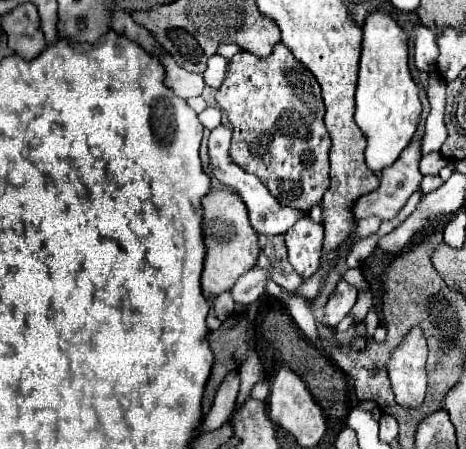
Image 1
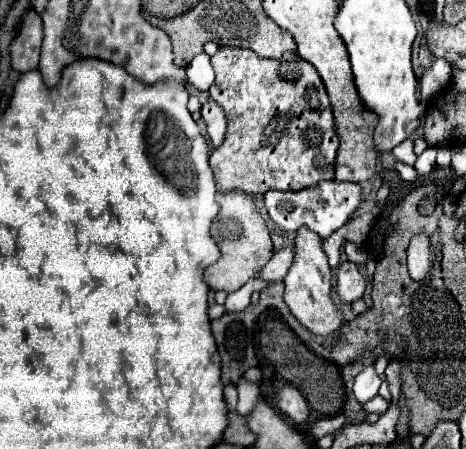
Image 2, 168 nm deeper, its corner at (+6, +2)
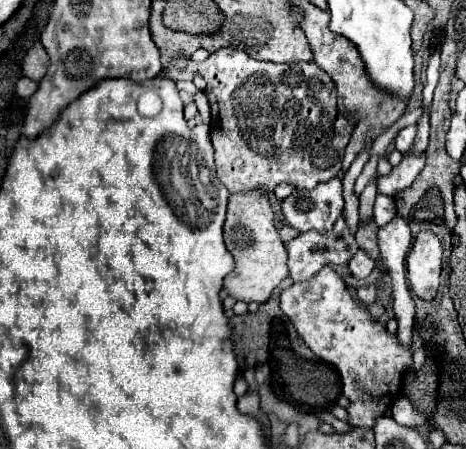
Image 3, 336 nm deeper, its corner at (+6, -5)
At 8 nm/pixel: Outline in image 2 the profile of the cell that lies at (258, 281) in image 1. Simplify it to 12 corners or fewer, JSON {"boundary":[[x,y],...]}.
{"boundary":[[295,244],[275,252],[261,280],[283,280],[295,258]]}

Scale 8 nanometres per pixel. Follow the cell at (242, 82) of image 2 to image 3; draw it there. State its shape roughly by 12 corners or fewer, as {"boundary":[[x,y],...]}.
{"boundary":[[223,47],[159,73],[207,81],[229,193],[311,189],[353,123],[313,61]]}

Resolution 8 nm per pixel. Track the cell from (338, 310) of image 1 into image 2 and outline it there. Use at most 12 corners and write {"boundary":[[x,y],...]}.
{"boundary":[[355,262],[337,272],[337,294],[345,302],[363,296],[367,276]]}

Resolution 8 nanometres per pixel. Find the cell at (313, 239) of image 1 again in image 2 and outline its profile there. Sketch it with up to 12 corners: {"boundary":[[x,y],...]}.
{"boundary":[[297,230],[285,302],[311,334],[335,338],[343,314],[331,300],[323,240]]}

